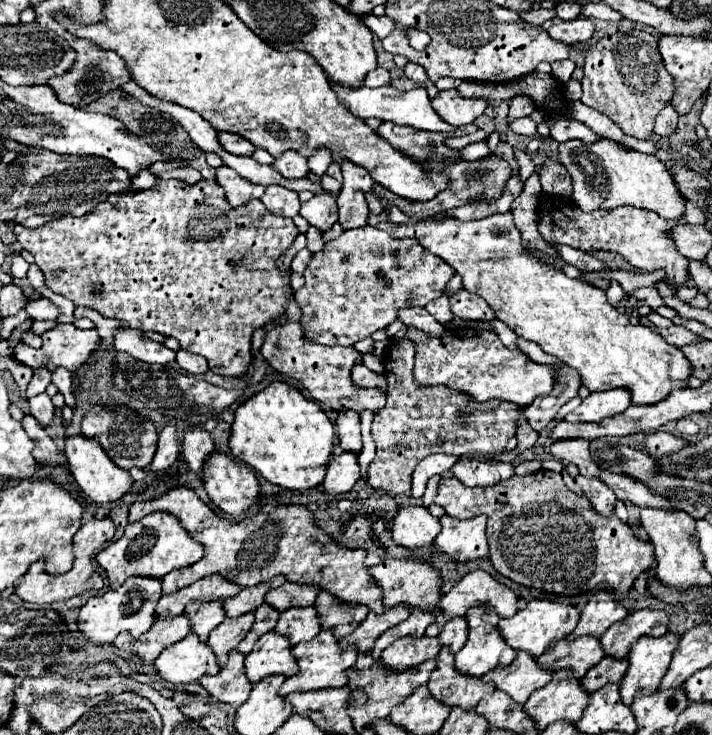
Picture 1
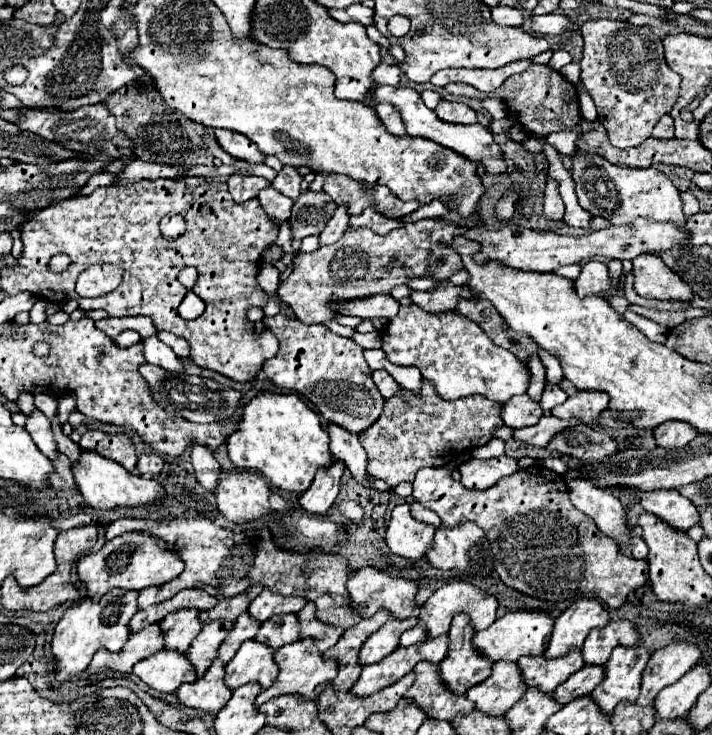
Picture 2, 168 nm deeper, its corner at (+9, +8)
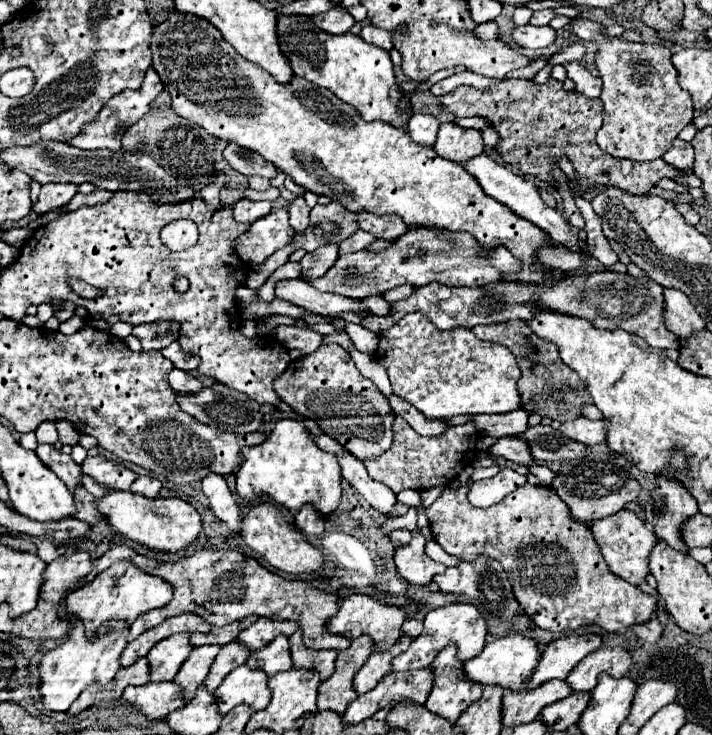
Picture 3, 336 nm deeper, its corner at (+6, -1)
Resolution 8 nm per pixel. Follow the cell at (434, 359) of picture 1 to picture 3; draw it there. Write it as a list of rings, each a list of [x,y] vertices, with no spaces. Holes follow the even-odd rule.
[[[421,312],[403,316],[393,328],[379,334],[375,360],[387,370],[393,392],[409,400],[427,418],[457,414],[505,414],[521,406],[515,356],[493,342],[473,336],[467,328],[439,330]]]

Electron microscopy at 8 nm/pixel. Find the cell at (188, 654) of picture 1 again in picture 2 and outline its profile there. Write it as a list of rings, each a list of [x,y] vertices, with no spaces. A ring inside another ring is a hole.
[[[164,649],[150,659],[136,663],[132,673],[158,693],[174,693],[182,683],[196,681],[196,673],[186,655]]]

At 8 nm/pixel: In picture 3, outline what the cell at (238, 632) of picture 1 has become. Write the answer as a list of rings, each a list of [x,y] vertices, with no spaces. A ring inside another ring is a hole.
[[[205,644],[205,646],[197,646],[193,648],[193,652],[189,654],[189,658],[185,660],[185,664],[181,666],[181,670],[177,672],[175,680],[183,686],[185,690],[185,702],[193,700],[195,690],[203,684],[203,680],[209,674],[209,668],[217,656],[217,652],[221,650],[219,644]]]

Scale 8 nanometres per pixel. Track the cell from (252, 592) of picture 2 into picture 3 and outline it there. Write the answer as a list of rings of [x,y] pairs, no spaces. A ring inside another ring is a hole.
[[[245,616],[243,620],[235,620],[235,622],[227,624],[227,626],[213,628],[213,630],[207,632],[207,634],[195,632],[195,634],[191,634],[191,642],[193,642],[195,646],[201,646],[201,644],[221,644],[221,646],[223,646],[223,644],[229,644],[229,642],[233,642],[233,640],[237,638],[237,634],[239,634],[241,630],[245,630],[247,626],[251,626],[255,620],[257,620],[255,616]]]

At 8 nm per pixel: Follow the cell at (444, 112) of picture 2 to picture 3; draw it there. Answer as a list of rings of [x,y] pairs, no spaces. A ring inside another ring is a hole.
[[[453,122],[441,124],[439,136],[435,142],[435,152],[443,158],[465,162],[471,156],[477,156],[483,152],[483,138],[479,130],[473,128],[461,128]]]

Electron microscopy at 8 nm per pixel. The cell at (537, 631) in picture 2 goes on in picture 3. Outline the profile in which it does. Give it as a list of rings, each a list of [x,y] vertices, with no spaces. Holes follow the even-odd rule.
[[[509,634],[509,636],[503,636],[503,638],[495,638],[493,642],[489,642],[481,650],[481,654],[477,654],[473,660],[467,660],[465,662],[465,674],[473,682],[499,684],[503,688],[523,690],[529,684],[533,670],[539,664],[539,658],[541,658],[541,650],[539,650],[539,644],[533,638],[521,636],[521,634]]]

